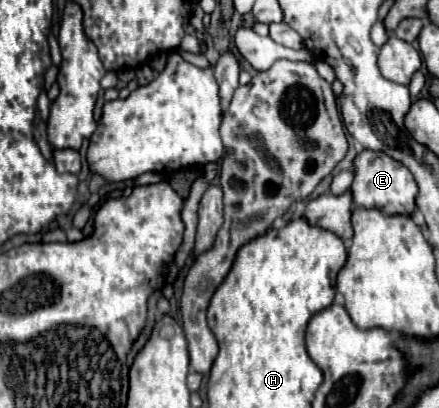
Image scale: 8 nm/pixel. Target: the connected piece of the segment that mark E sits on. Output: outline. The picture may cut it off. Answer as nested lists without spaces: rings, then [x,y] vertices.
[[[363,150],[355,156],[353,168],[355,168],[355,180],[351,186],[351,194],[355,206],[379,208],[385,214],[405,214],[405,216],[409,216],[415,210],[417,184],[411,172],[401,162],[389,158],[385,152]]]

